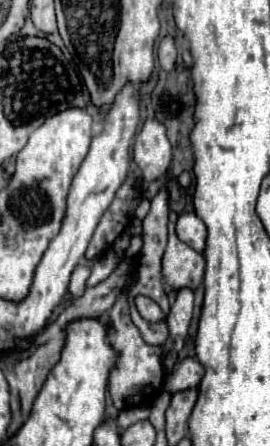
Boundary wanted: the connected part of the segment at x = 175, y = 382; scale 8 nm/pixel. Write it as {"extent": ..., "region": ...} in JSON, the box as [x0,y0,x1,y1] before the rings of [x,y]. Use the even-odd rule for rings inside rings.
{"extent":[165,358,203,394],"region":[[[185,358],[175,368],[175,372],[167,378],[165,390],[175,394],[175,392],[181,392],[187,388],[195,388],[195,386],[199,386],[201,378],[203,378],[203,366],[195,358]]]}

